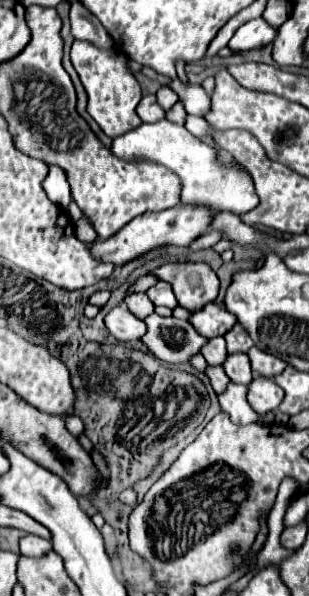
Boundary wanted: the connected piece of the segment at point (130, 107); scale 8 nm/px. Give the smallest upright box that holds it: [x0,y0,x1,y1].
[71,40,141,138]

